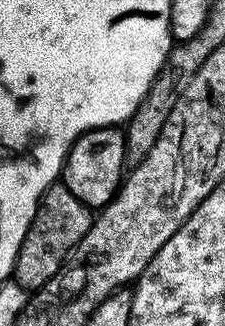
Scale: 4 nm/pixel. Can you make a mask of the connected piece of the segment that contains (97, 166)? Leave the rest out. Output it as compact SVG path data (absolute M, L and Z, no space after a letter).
M107 126L105 128L93 128L90 132L83 132L81 136L75 140L74 145L70 148L69 154L66 156L64 165L64 183L68 190L72 190L72 194L76 194L76 198L80 198L80 202L90 205L91 209L101 210L114 199L114 195L122 187L124 173L127 171L126 163L126 134L121 127Z

